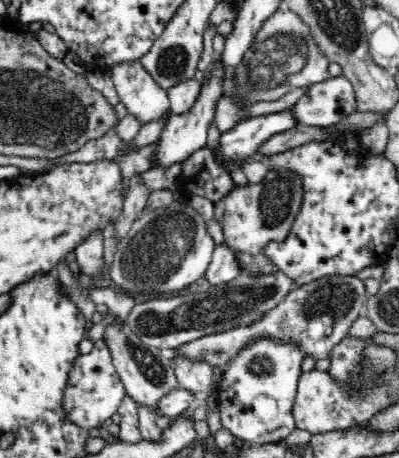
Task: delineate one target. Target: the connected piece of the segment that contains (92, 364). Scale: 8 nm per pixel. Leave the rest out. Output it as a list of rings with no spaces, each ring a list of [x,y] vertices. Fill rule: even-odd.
[[[95,342],[92,352],[83,354],[75,360],[68,375],[65,390],[63,390],[63,413],[71,423],[82,430],[100,428],[107,418],[117,413],[121,400],[125,398],[126,390],[121,383],[116,369],[112,364],[112,356],[105,342]]]

